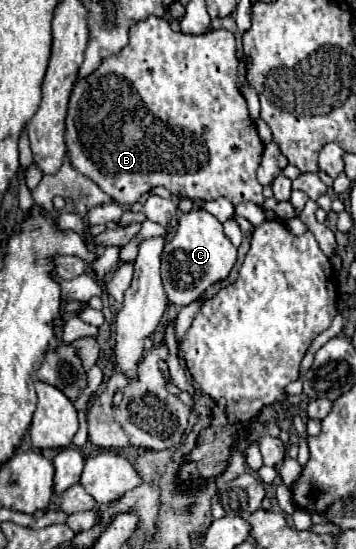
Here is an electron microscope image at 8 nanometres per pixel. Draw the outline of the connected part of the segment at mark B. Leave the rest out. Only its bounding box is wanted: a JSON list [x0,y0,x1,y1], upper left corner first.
[66,16,262,204]

